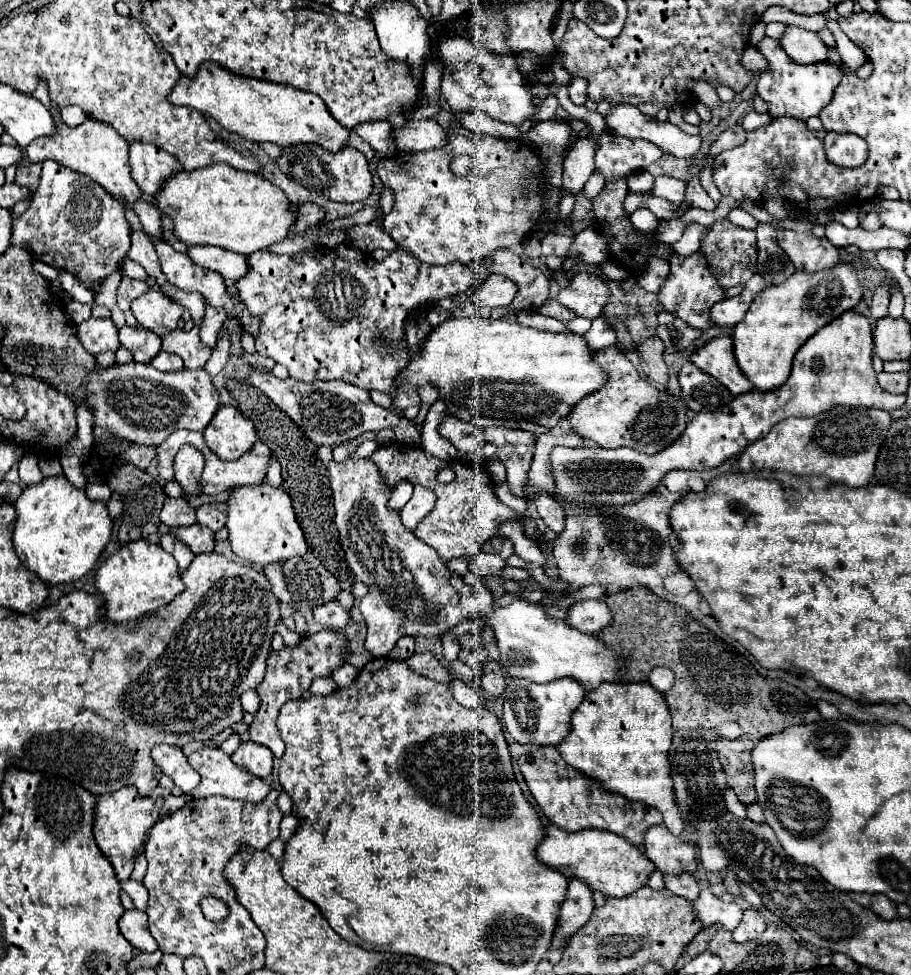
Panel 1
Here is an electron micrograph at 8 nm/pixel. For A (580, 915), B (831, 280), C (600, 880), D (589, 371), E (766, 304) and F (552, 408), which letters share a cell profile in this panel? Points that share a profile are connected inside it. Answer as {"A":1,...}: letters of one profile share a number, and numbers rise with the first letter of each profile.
{"A":1,"B":2,"C":3,"D":4,"E":2,"F":4}

